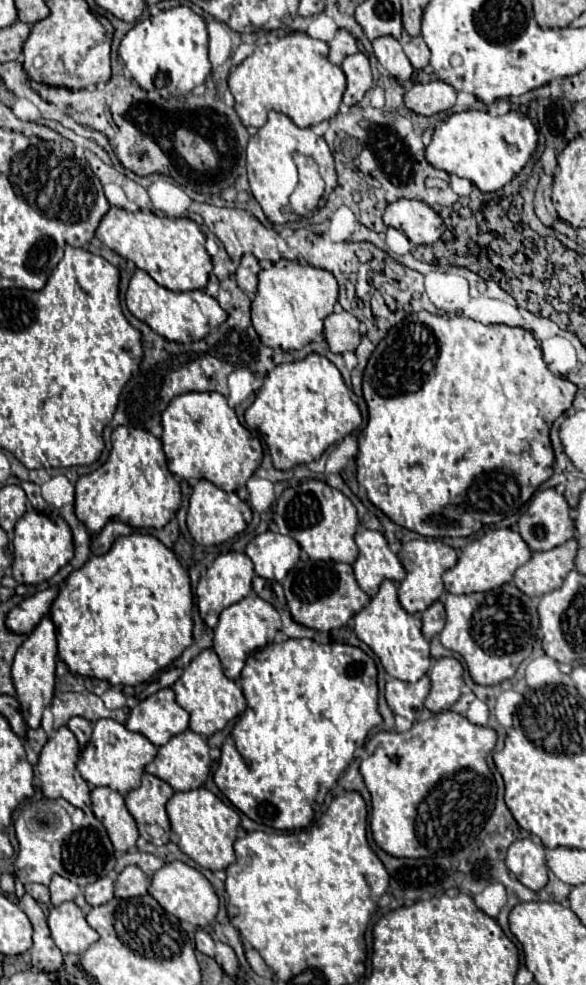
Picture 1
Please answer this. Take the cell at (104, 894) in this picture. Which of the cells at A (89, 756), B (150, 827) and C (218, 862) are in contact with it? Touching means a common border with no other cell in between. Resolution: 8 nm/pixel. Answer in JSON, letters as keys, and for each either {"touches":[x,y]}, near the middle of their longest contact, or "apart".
{"A":"apart","B":"apart","C":"apart"}

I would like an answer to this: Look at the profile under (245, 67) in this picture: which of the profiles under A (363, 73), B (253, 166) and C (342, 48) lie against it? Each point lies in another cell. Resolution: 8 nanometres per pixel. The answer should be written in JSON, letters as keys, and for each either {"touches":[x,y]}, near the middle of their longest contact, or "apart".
{"A":{"touches":[345,82]},"B":{"touches":[288,117]},"C":{"touches":[328,58]}}

